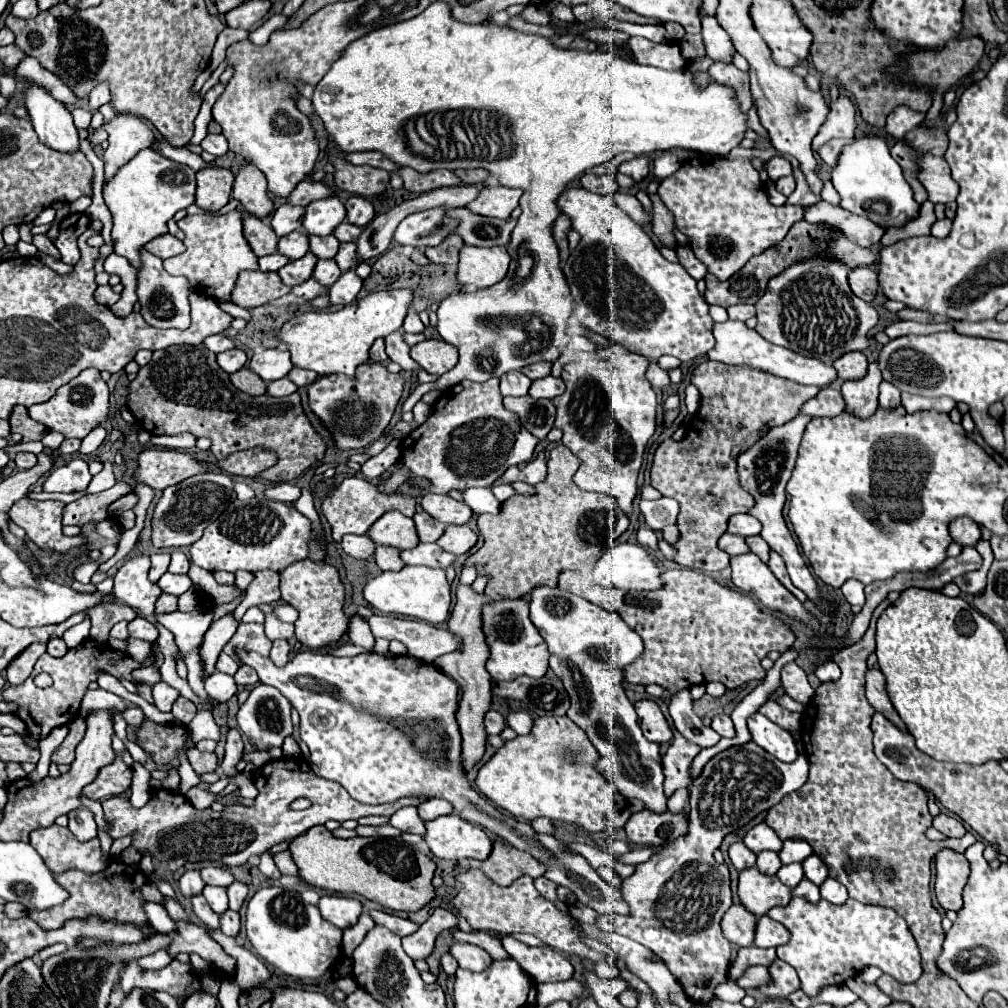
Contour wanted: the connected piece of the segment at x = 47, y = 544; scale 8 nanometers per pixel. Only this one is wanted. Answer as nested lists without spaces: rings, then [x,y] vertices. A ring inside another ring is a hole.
[[[24,498],[10,509],[10,519],[26,531],[26,537],[44,551],[68,553],[85,543],[85,537],[66,537],[62,532],[64,503],[60,501],[34,501]]]

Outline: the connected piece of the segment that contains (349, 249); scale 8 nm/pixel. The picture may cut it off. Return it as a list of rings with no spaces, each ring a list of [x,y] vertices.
[[[340,243],[340,249],[338,249],[334,261],[338,263],[338,267],[342,271],[348,271],[348,269],[356,267],[354,255],[356,255],[356,243]]]

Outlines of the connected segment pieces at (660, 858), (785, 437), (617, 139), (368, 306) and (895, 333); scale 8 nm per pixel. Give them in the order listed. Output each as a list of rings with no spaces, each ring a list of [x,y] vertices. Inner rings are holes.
[[[748,741],[738,747],[730,747],[718,755],[714,755],[706,767],[702,769],[700,777],[690,787],[690,819],[688,819],[688,833],[678,837],[670,843],[662,853],[654,855],[650,861],[636,865],[636,871],[622,879],[620,895],[630,907],[630,915],[598,915],[596,925],[602,931],[612,931],[624,937],[630,937],[658,957],[664,959],[670,973],[678,979],[684,993],[694,1003],[710,1003],[714,999],[714,989],[720,983],[728,981],[728,967],[730,967],[730,943],[722,935],[720,921],[722,915],[732,905],[730,893],[730,873],[726,865],[718,865],[712,857],[714,849],[720,847],[722,839],[736,831],[738,827],[746,825],[758,813],[770,809],[776,801],[784,795],[800,789],[808,779],[808,759],[800,755],[794,763],[784,763],[780,759],[772,759],[762,747],[756,747],[754,741]]]
[[[798,415],[784,425],[770,427],[752,447],[748,447],[744,453],[738,455],[738,467],[736,469],[738,469],[738,481],[740,481],[742,489],[748,491],[754,497],[754,507],[748,513],[754,515],[762,523],[762,533],[760,535],[784,559],[792,583],[798,589],[802,589],[808,595],[808,599],[812,599],[822,611],[832,611],[834,607],[818,597],[816,581],[814,581],[804,557],[800,555],[798,545],[792,539],[792,533],[788,531],[786,521],[782,517],[782,509],[784,509],[784,503],[786,503],[786,483],[792,475],[796,455],[798,455],[798,445],[800,445],[800,439],[802,439],[802,433],[804,433],[808,421],[810,421],[808,417]]]
[[[436,1],[420,15],[376,29],[348,45],[316,85],[312,103],[318,117],[324,119],[328,135],[344,153],[380,151],[396,165],[410,167],[418,173],[482,167],[494,173],[500,185],[524,189],[524,201],[520,201],[522,215],[508,243],[512,257],[508,275],[488,289],[450,295],[440,303],[436,329],[446,343],[458,349],[458,365],[446,375],[440,375],[438,381],[420,383],[404,401],[402,414],[412,411],[420,395],[428,391],[442,391],[464,379],[488,381],[490,377],[502,377],[508,371],[518,371],[536,361],[556,361],[560,347],[570,346],[571,336],[587,337],[588,331],[592,331],[574,315],[572,295],[560,271],[558,249],[550,233],[554,219],[560,215],[556,199],[566,183],[624,151],[648,155],[654,149],[684,147],[706,155],[726,155],[742,141],[746,131],[746,115],[738,109],[730,87],[710,81],[706,89],[696,89],[686,69],[664,71],[638,65],[614,53],[556,49],[546,37],[526,35],[508,27],[500,29],[488,23],[466,25],[452,19],[450,7],[444,1]],[[482,109],[492,115],[492,133],[456,141],[452,131],[464,131],[460,117],[466,111]]]
[[[412,289],[376,291],[334,311],[302,313],[284,323],[280,339],[288,345],[288,351],[292,353],[292,363],[296,367],[312,369],[318,375],[344,373],[353,379],[356,367],[368,361],[368,349],[374,339],[388,337],[392,331],[398,331],[402,327],[412,297]]]
[[[953,320],[939,324],[921,324],[914,321],[897,321],[889,325],[884,332],[892,340],[904,335],[928,335],[940,331],[953,330]]]

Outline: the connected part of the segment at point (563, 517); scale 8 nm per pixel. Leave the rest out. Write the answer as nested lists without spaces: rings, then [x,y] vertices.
[[[556,445],[548,457],[548,475],[542,483],[536,485],[534,495],[512,495],[502,503],[500,513],[478,517],[478,529],[480,535],[484,537],[484,545],[464,561],[464,567],[474,567],[478,577],[480,575],[490,577],[484,589],[484,593],[490,599],[500,599],[500,597],[518,599],[528,595],[534,587],[540,585],[556,587],[556,579],[562,571],[580,569],[582,555],[584,551],[588,553],[588,547],[602,547],[606,551],[612,547],[614,539],[628,529],[628,517],[620,511],[620,507],[616,507],[616,501],[612,497],[582,491],[574,483],[574,473],[578,471],[580,463],[582,461],[568,447]]]

